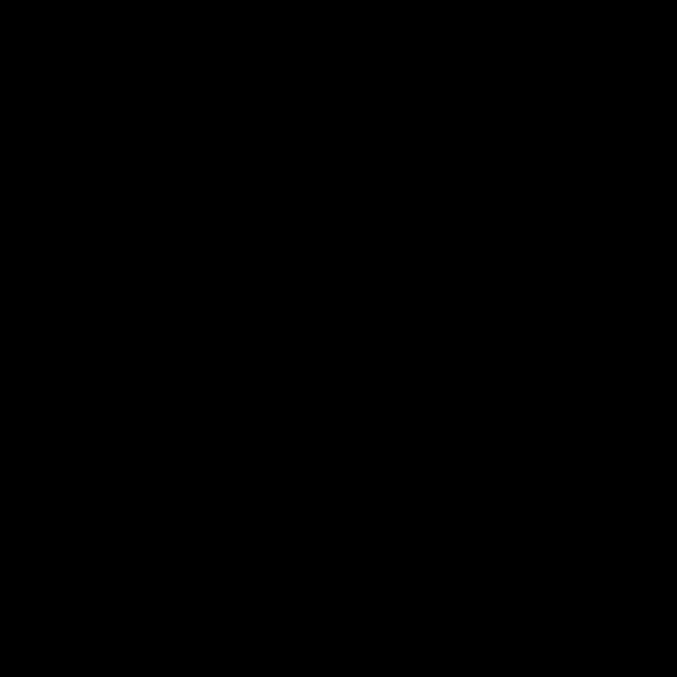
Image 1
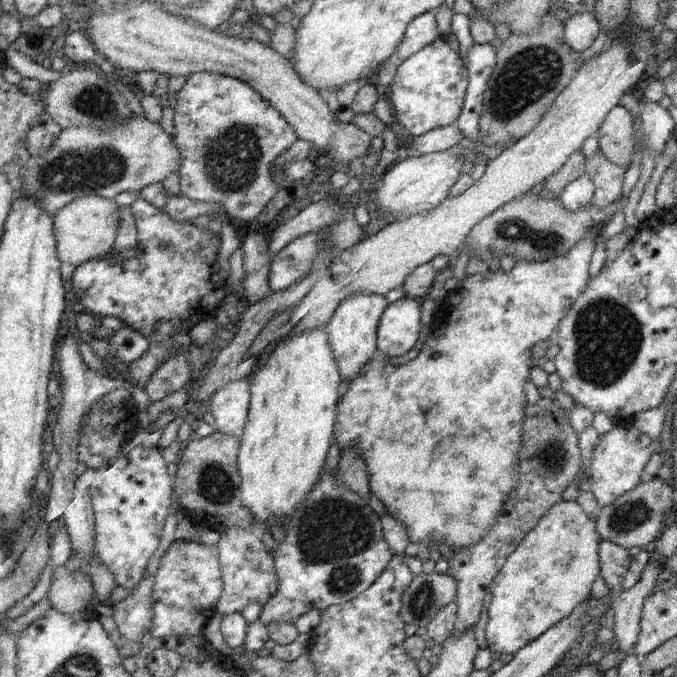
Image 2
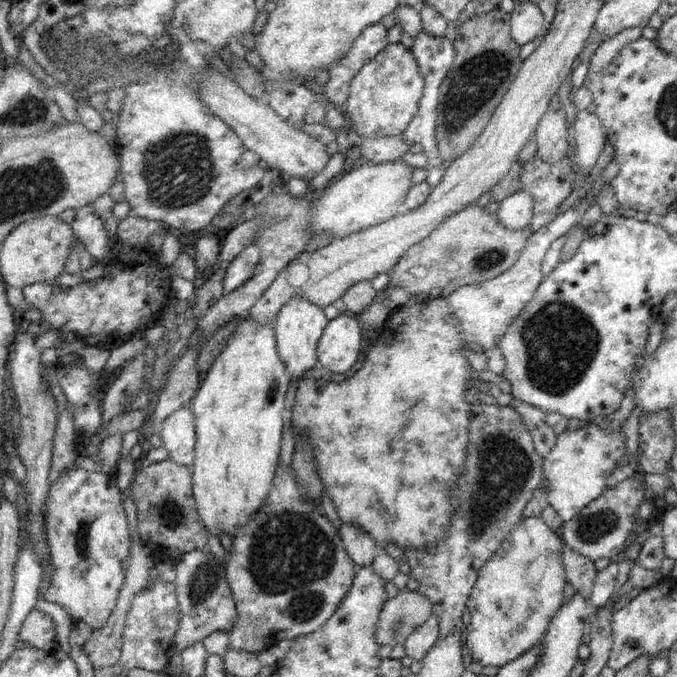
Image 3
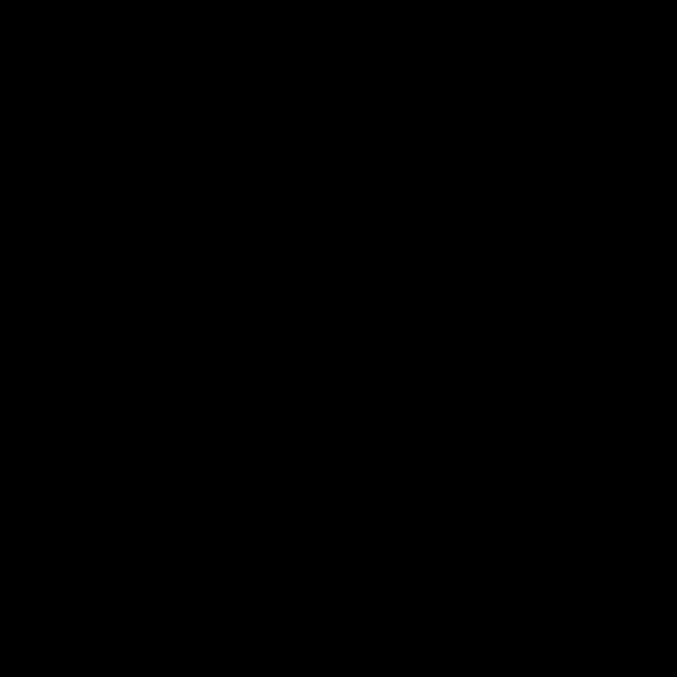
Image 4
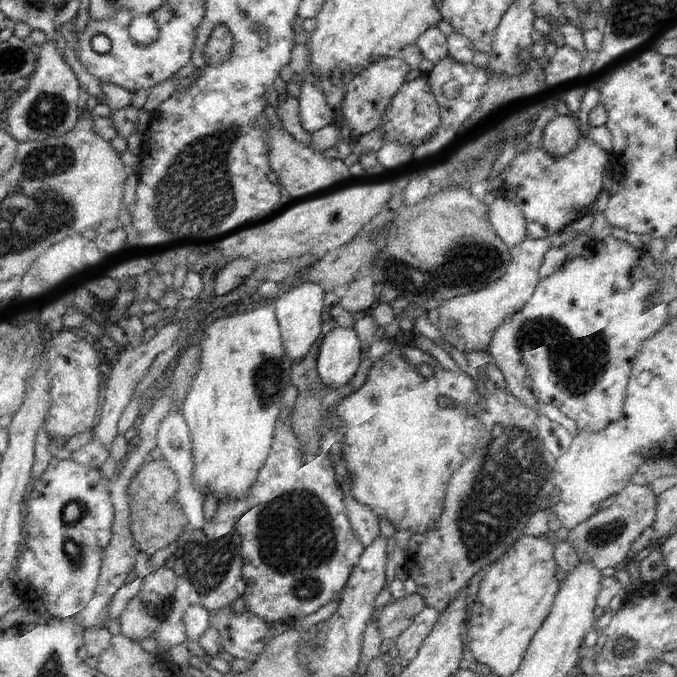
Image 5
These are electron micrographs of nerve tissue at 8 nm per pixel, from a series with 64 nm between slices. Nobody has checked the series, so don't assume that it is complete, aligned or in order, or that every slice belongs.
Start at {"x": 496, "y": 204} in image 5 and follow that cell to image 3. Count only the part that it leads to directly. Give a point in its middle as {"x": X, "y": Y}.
{"x": 514, "y": 213}

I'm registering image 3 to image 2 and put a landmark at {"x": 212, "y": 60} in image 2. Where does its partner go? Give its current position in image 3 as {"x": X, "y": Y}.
{"x": 156, "y": 74}

